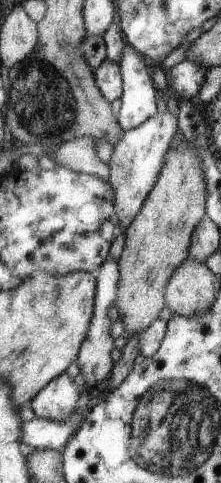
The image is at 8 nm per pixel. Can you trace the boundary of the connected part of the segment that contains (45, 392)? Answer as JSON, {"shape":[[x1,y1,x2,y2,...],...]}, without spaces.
{"shape":[[64,372,43,388,29,406,37,418,65,422,79,410,81,393,81,386,77,386,75,380]]}

